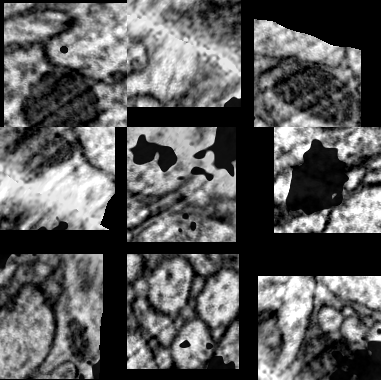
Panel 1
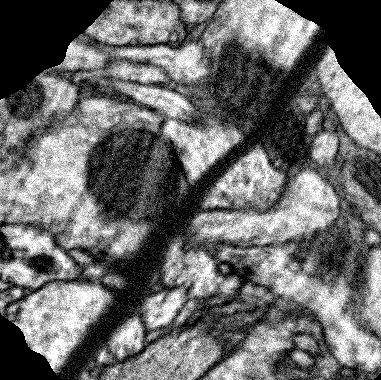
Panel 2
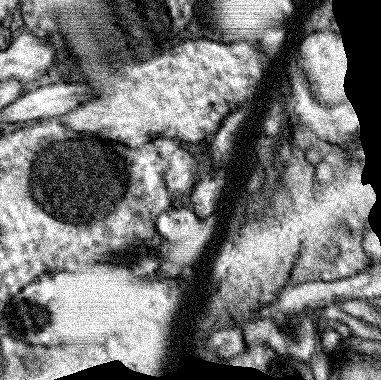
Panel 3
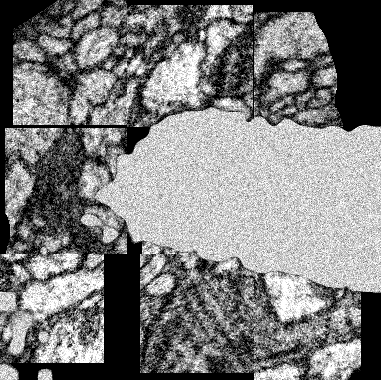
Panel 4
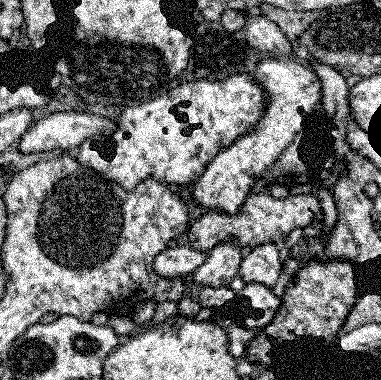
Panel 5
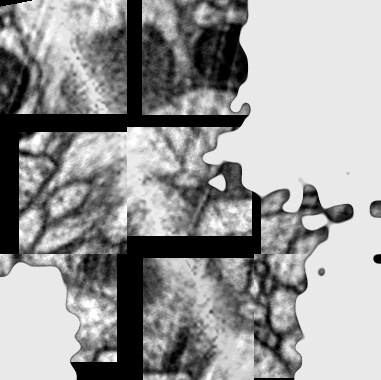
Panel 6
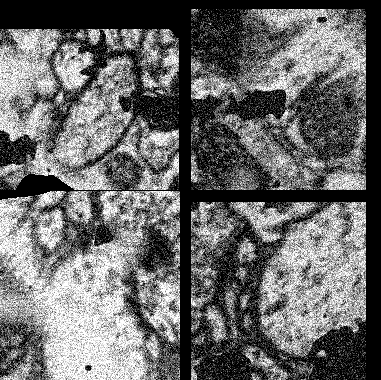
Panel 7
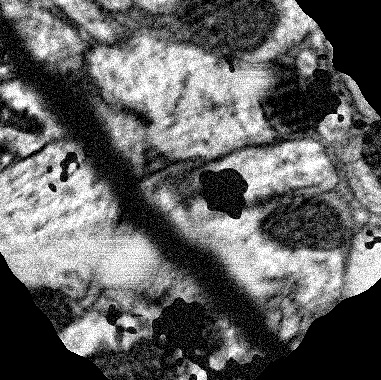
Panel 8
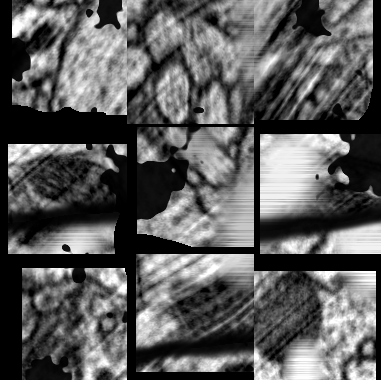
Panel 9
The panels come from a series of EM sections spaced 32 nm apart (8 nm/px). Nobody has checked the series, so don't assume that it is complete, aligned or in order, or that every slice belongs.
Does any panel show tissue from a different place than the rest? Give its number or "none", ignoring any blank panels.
4

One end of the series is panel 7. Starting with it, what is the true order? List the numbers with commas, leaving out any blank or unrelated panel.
7, 6, 8, 1, 9, 2, 3, 5

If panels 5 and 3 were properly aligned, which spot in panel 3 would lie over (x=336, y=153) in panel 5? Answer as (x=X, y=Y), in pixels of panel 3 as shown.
(x=282, y=114)

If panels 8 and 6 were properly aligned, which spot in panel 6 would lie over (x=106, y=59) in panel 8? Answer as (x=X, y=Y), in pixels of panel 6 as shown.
(x=121, y=218)

